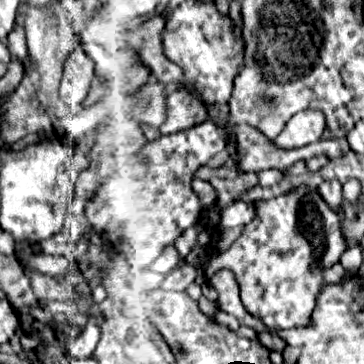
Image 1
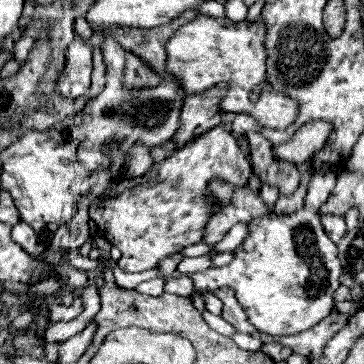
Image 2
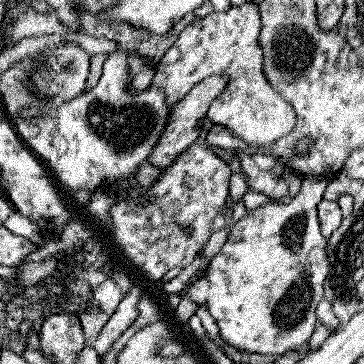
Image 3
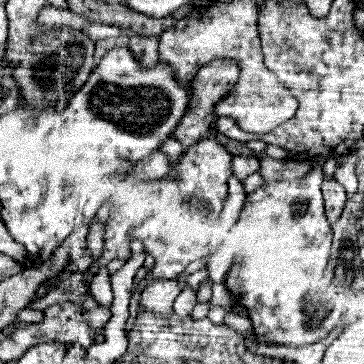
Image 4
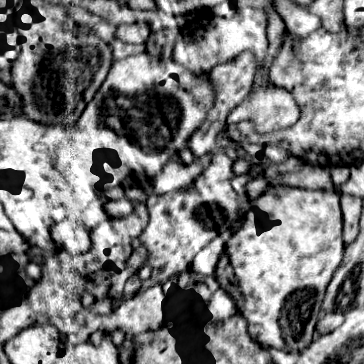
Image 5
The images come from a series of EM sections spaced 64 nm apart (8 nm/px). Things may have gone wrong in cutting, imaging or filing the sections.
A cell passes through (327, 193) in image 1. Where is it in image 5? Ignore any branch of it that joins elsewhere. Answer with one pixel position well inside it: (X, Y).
(352, 207)

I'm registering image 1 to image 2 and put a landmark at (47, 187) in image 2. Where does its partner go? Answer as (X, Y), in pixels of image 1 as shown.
(34, 193)

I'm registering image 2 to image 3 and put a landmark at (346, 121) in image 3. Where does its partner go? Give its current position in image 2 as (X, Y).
(355, 108)

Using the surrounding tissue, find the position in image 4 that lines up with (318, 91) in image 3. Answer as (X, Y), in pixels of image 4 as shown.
(313, 77)

